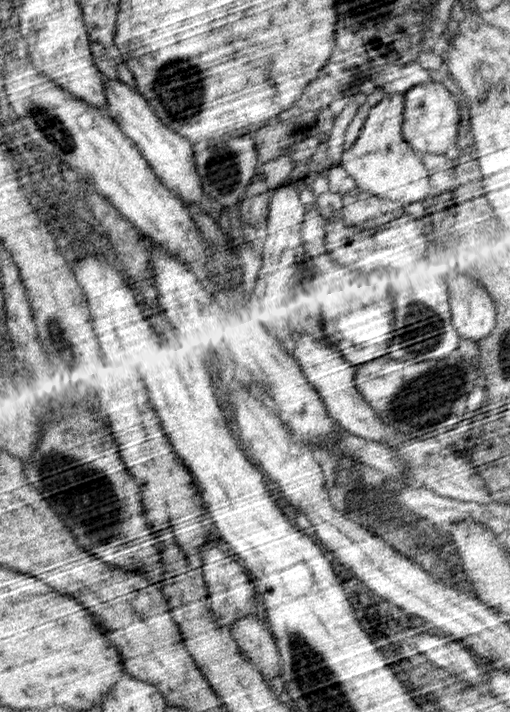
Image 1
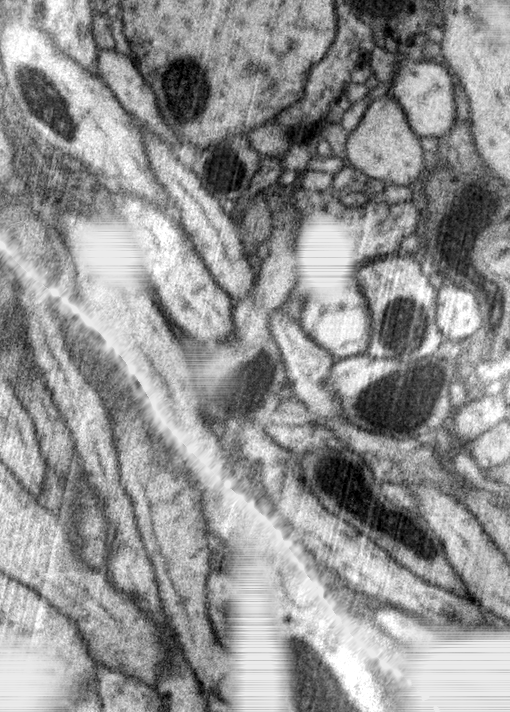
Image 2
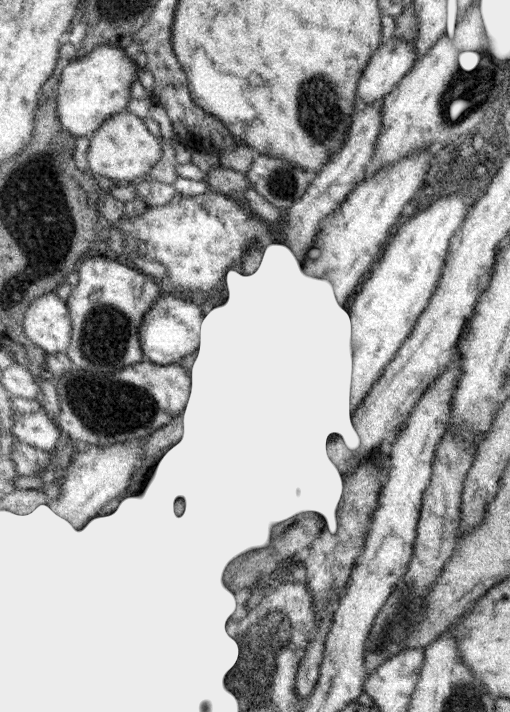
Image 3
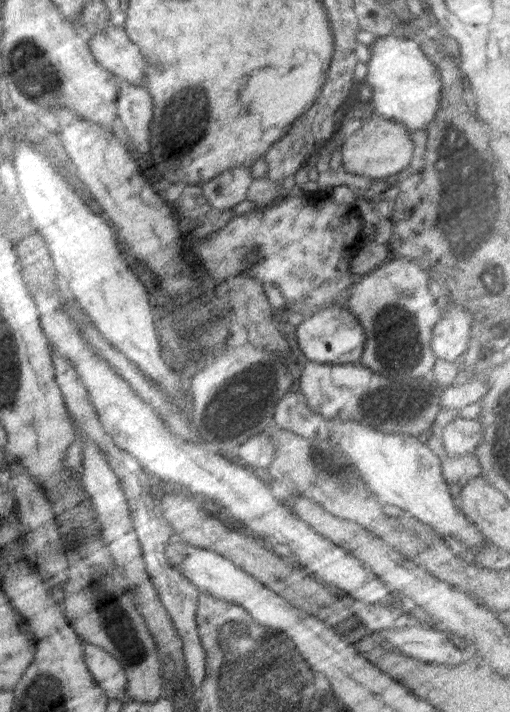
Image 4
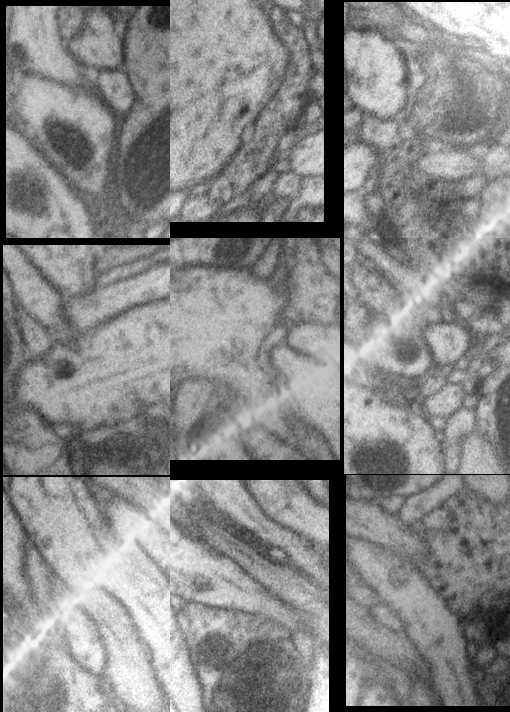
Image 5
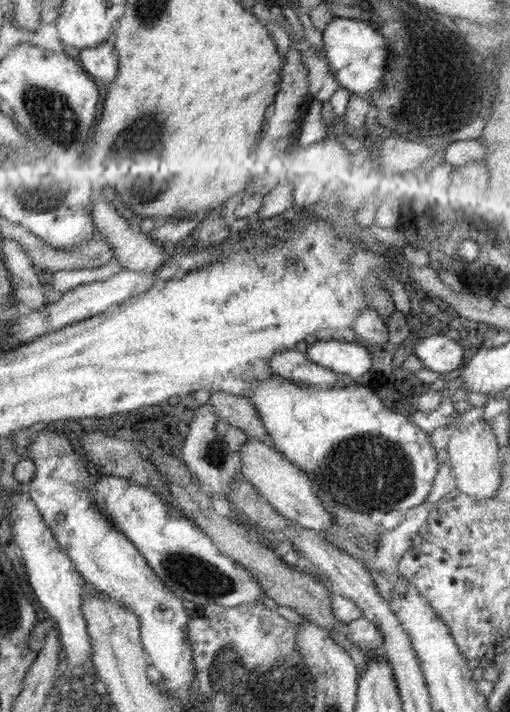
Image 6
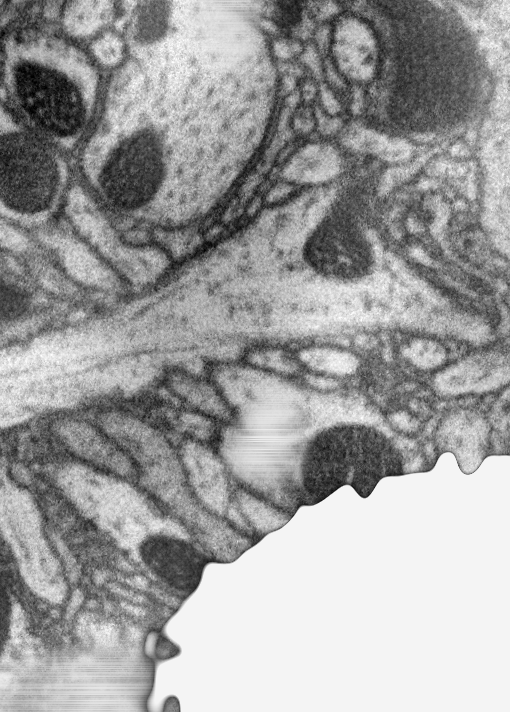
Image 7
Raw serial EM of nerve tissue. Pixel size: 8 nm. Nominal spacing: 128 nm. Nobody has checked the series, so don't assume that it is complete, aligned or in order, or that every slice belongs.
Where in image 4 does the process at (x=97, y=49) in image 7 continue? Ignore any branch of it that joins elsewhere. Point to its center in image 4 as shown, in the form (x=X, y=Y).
(x=135, y=110)

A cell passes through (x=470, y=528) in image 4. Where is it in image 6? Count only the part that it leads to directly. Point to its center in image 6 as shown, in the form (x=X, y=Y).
(x=368, y=457)

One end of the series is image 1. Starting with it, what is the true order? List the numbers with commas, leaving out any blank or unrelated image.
1, 2, 3, 4, 5, 6, 7

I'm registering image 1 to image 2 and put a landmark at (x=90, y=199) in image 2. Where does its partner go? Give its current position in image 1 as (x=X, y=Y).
(x=86, y=210)

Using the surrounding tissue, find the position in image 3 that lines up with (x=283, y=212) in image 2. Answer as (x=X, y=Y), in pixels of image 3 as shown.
(x=220, y=219)

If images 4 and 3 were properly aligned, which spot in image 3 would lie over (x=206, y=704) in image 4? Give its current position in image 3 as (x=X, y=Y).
(x=303, y=704)

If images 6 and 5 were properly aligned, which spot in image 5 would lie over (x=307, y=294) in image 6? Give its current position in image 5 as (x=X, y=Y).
(x=289, y=284)

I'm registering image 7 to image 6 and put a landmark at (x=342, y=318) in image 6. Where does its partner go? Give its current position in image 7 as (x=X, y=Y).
(x=331, y=317)

